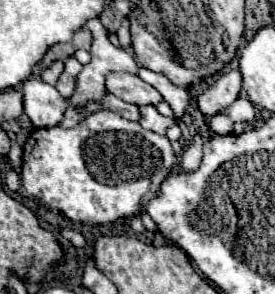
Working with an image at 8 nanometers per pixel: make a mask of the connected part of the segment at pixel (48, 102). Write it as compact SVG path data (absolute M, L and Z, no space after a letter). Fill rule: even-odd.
M30 78L24 82L24 112L32 120L34 128L56 126L66 112L66 98L58 90L40 78Z

